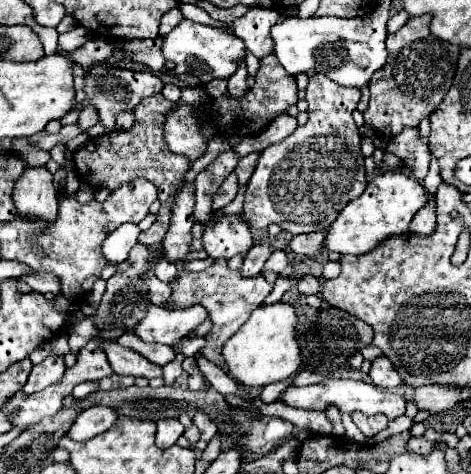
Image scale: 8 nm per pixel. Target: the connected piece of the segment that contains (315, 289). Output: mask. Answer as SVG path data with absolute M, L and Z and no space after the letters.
M306 275L300 283L298 283L298 291L304 295L318 295L320 293L320 281L314 275Z

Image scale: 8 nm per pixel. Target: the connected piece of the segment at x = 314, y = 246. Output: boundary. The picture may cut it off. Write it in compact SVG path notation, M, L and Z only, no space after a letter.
M316 231L316 233L308 233L308 235L294 235L294 239L290 241L290 249L294 249L294 253L298 255L306 255L306 257L314 257L324 249L324 231Z

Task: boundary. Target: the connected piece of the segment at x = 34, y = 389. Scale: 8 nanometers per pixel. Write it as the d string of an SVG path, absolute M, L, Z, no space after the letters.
M50 355L50 357L44 359L42 363L34 365L34 369L32 369L32 373L30 373L30 377L28 377L28 381L26 381L26 385L24 385L22 391L24 391L26 395L38 393L38 391L46 389L48 385L56 383L56 381L64 375L64 371L66 371L64 359Z

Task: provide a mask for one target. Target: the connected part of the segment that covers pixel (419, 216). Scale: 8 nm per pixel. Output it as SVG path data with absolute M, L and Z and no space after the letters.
M426 205L414 215L410 223L410 231L416 235L430 235L434 229L436 229L436 211L432 205Z

